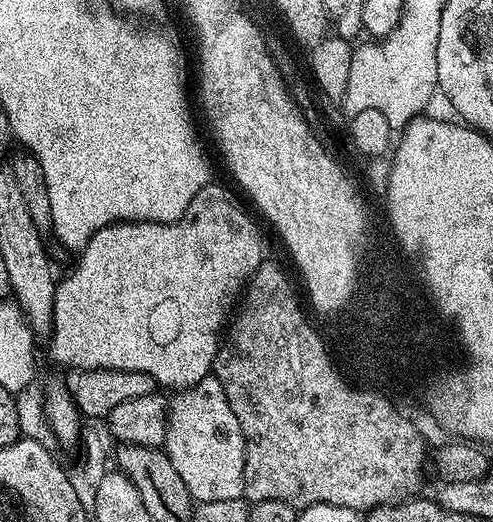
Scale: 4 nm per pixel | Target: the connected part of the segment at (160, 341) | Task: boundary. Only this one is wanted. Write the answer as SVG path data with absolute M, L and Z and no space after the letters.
M211 182L205 188L201 188L196 194L196 198L192 198L186 213L180 219L172 221L171 224L152 224L149 222L109 224L97 232L77 253L77 256L78 261L75 262L74 269L63 280L61 277L54 289L54 322L48 333L51 358L60 367L74 368L73 370L78 372L105 370L107 372L148 374L154 379L155 385L162 387L163 384L166 388L174 388L173 390L191 388L196 382L203 380L205 376L211 375L214 359L220 347L220 337L227 327L228 317L235 311L250 277L264 263L262 236L258 233L257 226L250 221L249 214L217 182Z

